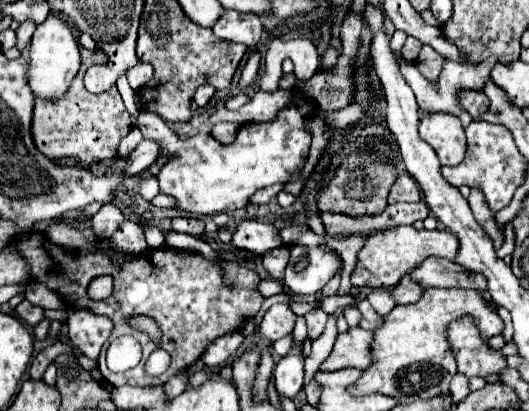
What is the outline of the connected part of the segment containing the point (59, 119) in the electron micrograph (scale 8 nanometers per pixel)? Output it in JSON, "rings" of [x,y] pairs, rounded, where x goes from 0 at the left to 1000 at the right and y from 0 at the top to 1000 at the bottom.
{"rings":[[[153,114],[153,168],[146,187],[138,192],[138,207],[130,217],[130,231],[100,246],[66,246],[62,270],[62,338],[74,367],[81,367],[96,387],[123,387],[134,382],[146,392],[153,411],[172,411],[183,401],[183,392],[214,387],[225,358],[225,343],[248,319],[248,280],[236,265],[236,251],[221,217],[206,217],[202,226],[168,226],[157,207],[157,182],[172,158],[187,158],[202,148],[202,129],[164,124]]]}

